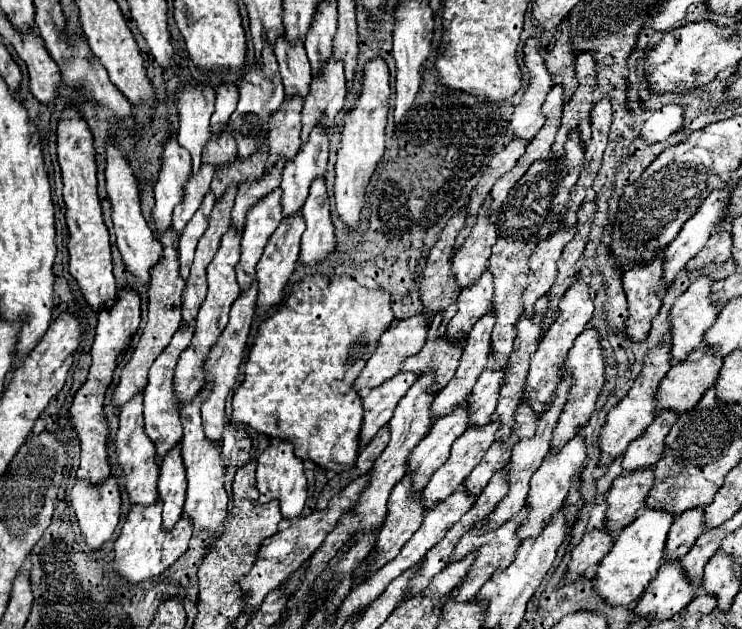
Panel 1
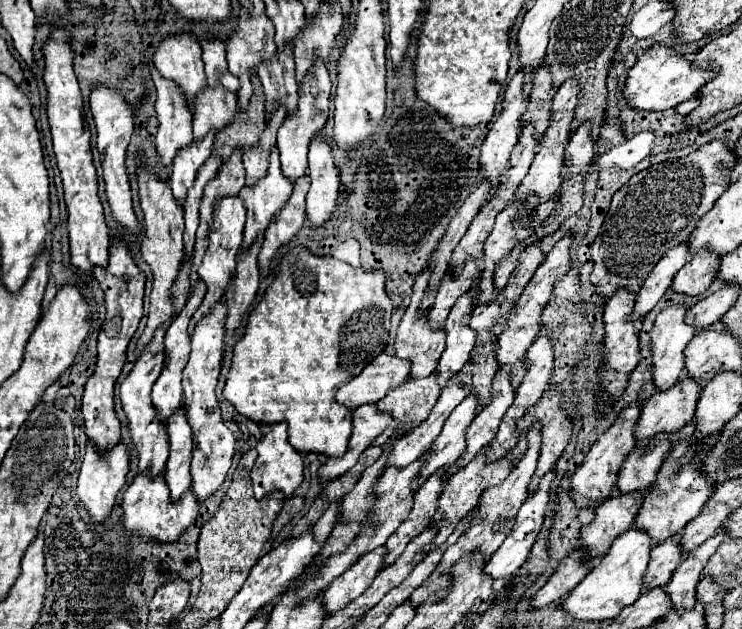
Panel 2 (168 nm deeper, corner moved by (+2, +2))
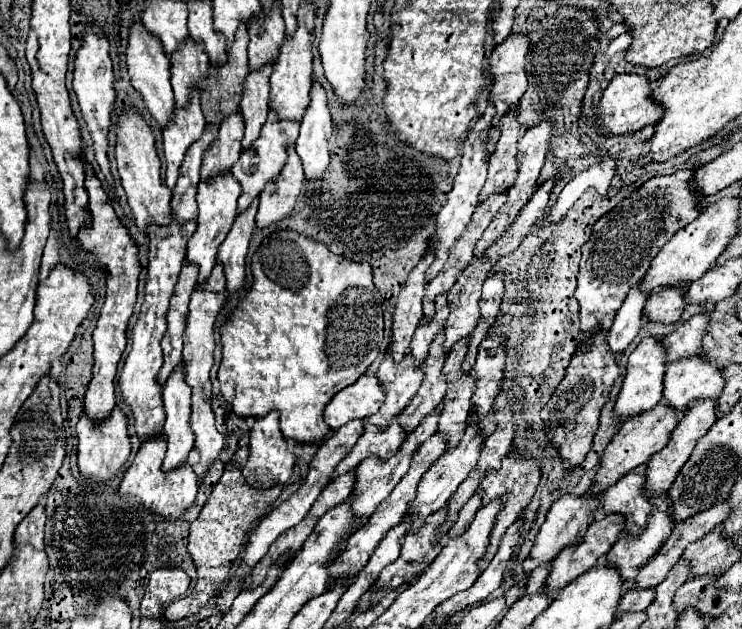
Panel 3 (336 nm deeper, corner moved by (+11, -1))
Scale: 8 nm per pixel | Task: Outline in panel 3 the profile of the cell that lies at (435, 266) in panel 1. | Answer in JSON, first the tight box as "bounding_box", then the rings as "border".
{"bounding_box":[368,355,424,427],"border":[[[386,355],[376,375],[384,385],[386,401],[376,415],[368,417],[368,421],[378,427],[386,427],[390,419],[398,411],[402,411],[408,401],[418,393],[420,381],[424,377],[424,367],[416,365],[416,361],[412,361],[412,355],[404,355],[404,361],[400,363],[392,361],[392,357]]]}

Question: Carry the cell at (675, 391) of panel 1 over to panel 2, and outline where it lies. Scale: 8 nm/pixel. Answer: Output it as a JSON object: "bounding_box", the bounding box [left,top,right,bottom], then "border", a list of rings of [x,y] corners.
{"bounding_box":[635,378,701,446],"border":[[[683,378],[677,386],[665,390],[665,392],[655,392],[649,400],[645,400],[643,408],[641,408],[641,416],[639,416],[639,422],[635,424],[635,440],[637,440],[637,446],[647,446],[657,434],[671,434],[671,432],[677,432],[681,430],[683,426],[691,424],[693,422],[693,416],[695,416],[695,404],[697,404],[697,398],[701,394],[701,384],[699,382],[693,382],[693,378]]]}

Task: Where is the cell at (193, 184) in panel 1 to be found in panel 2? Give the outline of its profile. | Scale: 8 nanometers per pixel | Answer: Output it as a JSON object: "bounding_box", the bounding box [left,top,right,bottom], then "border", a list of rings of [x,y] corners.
{"bounding_box":[169,130,215,204],"border":[[[209,130],[207,136],[203,136],[201,140],[193,140],[189,146],[181,148],[177,152],[177,156],[173,158],[173,174],[171,174],[169,184],[171,184],[173,196],[177,198],[179,204],[185,202],[185,194],[187,194],[189,186],[193,186],[197,170],[211,156],[213,136],[215,136],[215,132]]]}

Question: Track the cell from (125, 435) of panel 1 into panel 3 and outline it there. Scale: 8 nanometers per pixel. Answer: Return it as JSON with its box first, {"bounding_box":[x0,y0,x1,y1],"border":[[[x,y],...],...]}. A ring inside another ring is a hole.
{"bounding_box":[120,221,196,441],"border":[[[172,221],[170,227],[158,227],[150,225],[148,227],[148,237],[150,237],[150,265],[148,265],[148,281],[146,281],[146,299],[140,311],[140,317],[134,325],[132,333],[132,349],[124,361],[124,369],[120,373],[120,391],[126,401],[126,405],[132,409],[134,415],[134,429],[140,441],[148,441],[154,437],[162,435],[164,427],[164,407],[162,407],[162,389],[156,381],[156,375],[162,367],[162,349],[160,341],[166,333],[166,313],[168,313],[168,301],[174,293],[176,279],[180,275],[184,257],[186,257],[186,245],[188,239],[196,231],[196,221],[188,221],[184,225],[178,225]],[[182,233],[184,233],[184,247],[182,247]]]}

